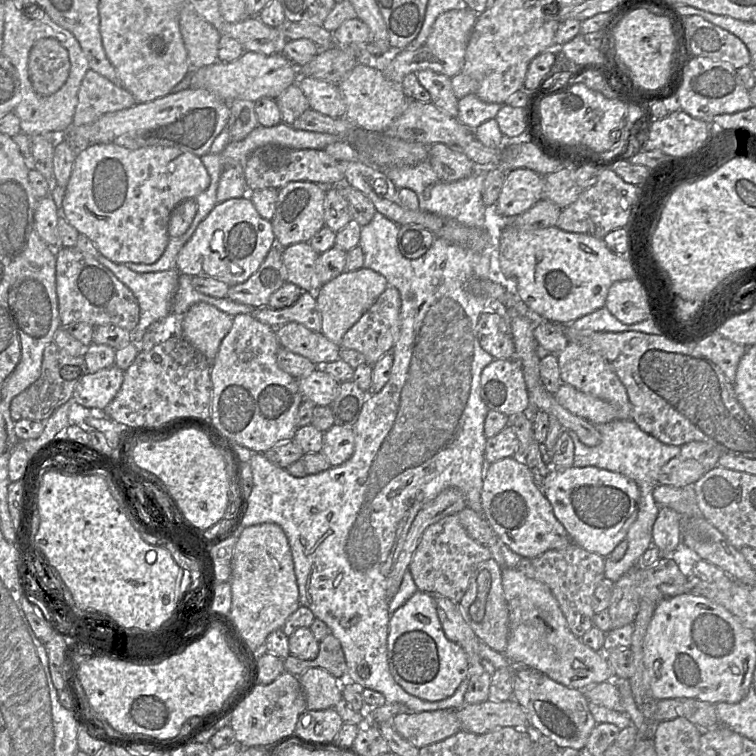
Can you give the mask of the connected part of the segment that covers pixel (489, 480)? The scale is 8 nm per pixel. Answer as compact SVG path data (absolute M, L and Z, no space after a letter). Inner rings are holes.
M505 457L487 465L481 503L482 513L494 533L521 557L535 558L548 550L563 549L572 542L530 469L518 457Z

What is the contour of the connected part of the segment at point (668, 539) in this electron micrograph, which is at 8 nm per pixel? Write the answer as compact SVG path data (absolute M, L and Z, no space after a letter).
M660 507L657 519L652 529L652 544L659 549L660 558L662 557L662 553L669 553L675 550L680 542L680 515L671 508Z

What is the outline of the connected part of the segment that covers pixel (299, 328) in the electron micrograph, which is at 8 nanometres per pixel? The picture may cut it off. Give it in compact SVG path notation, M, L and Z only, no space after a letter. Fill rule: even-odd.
M286 323L277 327L275 332L280 347L306 357L318 368L339 359L341 346L300 323Z

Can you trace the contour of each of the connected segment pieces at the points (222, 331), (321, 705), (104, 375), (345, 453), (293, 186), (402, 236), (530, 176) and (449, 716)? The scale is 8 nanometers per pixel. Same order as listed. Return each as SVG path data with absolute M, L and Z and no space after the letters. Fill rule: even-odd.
M198 302L182 317L182 337L211 363L232 325L233 316L209 303Z
M309 668L298 678L308 710L334 708L343 698L342 682L322 668Z
M116 365L85 374L76 384L72 399L92 411L103 411L121 387L124 371Z
M333 425L323 432L323 446L320 452L331 466L338 466L353 454L354 441L352 428Z
M292 181L278 189L276 211L271 219L276 244L281 248L308 242L323 226L326 187L311 181Z
M404 224L398 233L398 245L402 255L408 259L417 259L431 247L436 236L431 230L420 224Z
M528 168L508 171L495 204L495 212L502 216L518 216L543 198L544 177Z
M458 709L406 712L392 719L392 727L417 748L428 746L461 731Z

